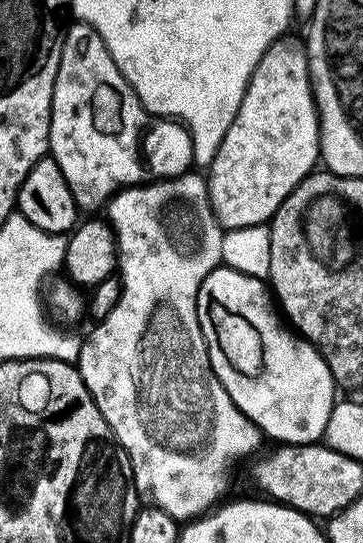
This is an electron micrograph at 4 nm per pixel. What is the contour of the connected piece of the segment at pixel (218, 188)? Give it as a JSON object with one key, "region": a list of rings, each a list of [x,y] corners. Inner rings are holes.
{"region":[[[283,35],[277,41],[272,42],[266,53],[260,59],[260,63],[255,67],[253,75],[250,76],[250,82],[246,88],[244,99],[238,108],[236,119],[232,123],[232,127],[228,127],[228,131],[224,135],[224,139],[220,143],[220,147],[214,156],[214,162],[208,166],[208,184],[210,186],[210,205],[214,209],[216,219],[222,224],[223,230],[243,229],[244,227],[252,227],[253,225],[266,225],[274,212],[280,207],[280,203],[284,203],[284,199],[301,181],[309,177],[315,172],[316,166],[320,161],[320,134],[318,132],[318,105],[314,101],[314,86],[310,84],[310,58],[306,56],[306,47],[301,40],[298,41],[291,35]]]}

